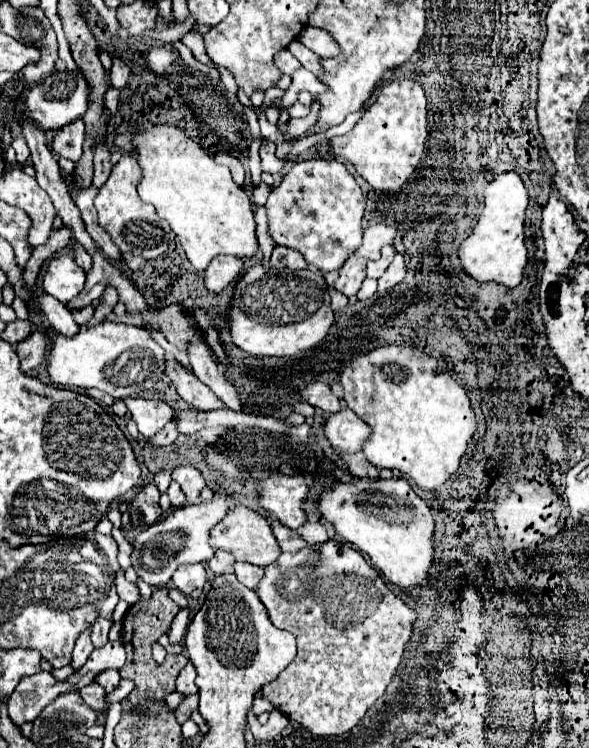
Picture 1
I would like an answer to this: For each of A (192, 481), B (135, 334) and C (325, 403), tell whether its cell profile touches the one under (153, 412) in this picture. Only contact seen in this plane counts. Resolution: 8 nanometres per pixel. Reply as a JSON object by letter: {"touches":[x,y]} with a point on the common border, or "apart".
{"A":"apart","B":{"touches":[131,396]},"C":"apart"}

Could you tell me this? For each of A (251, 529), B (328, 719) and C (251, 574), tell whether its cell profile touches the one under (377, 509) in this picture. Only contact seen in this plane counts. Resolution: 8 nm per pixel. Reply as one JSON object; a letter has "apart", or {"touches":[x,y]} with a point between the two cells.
{"A":"apart","B":{"touches":[368,559]},"C":"apart"}

